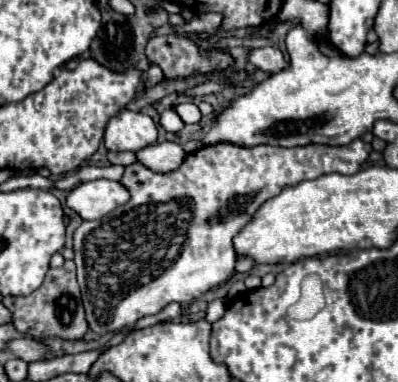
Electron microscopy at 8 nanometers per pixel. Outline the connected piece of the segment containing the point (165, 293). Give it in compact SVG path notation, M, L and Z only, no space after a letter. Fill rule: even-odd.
M361 138L347 146L309 144L299 148L241 148L223 142L187 154L181 168L169 174L151 172L139 162L127 166L119 184L131 194L129 202L99 220L81 222L73 234L73 262L77 266L77 282L81 286L89 328L97 334L119 332L135 326L137 320L145 316L161 312L169 302L183 304L201 298L233 276L239 258L233 248L233 238L251 222L267 200L281 194L287 186L297 186L303 180L313 180L323 174L355 174L369 152L371 144L365 144Z

